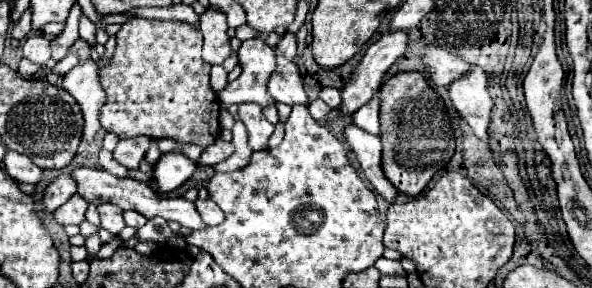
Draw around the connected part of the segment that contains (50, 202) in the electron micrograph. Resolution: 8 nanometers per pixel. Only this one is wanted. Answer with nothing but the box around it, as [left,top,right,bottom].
[41,174,77,212]

